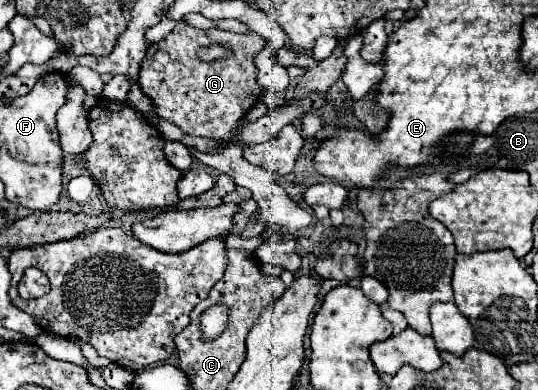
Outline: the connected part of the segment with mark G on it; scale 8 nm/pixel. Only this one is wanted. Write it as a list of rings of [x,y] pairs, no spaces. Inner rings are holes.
[[[178,22],[174,30],[158,44],[152,44],[140,64],[140,76],[138,84],[142,92],[158,106],[158,116],[164,120],[174,122],[178,128],[182,128],[190,136],[206,136],[206,138],[216,138],[216,140],[228,140],[234,132],[234,128],[240,122],[240,116],[244,116],[260,96],[260,86],[258,86],[258,68],[254,64],[254,56],[264,48],[264,38],[260,34],[234,34],[226,32],[220,28],[210,28],[210,30],[200,30],[190,26],[188,22]],[[212,44],[222,44],[230,48],[230,56],[214,60],[214,62],[204,62],[198,58],[200,48],[212,46]]]

